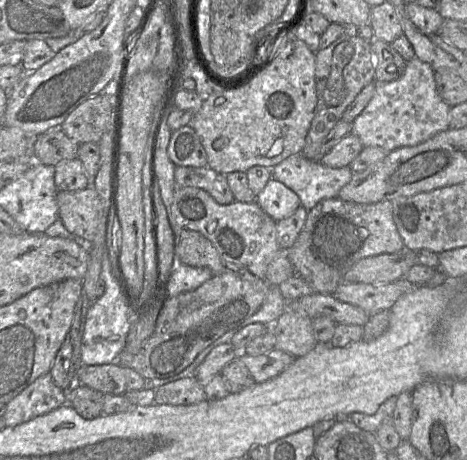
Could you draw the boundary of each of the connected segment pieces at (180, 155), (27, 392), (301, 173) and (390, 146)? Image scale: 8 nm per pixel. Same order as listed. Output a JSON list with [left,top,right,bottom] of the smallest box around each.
[[167,125,208,166],[6,372,66,427],[271,153,354,210],[351,57,450,151]]

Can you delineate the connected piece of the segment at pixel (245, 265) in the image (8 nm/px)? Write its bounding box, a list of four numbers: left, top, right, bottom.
[170,187,280,280]

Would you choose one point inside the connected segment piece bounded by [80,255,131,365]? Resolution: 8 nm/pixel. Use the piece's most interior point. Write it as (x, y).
(108, 321)

